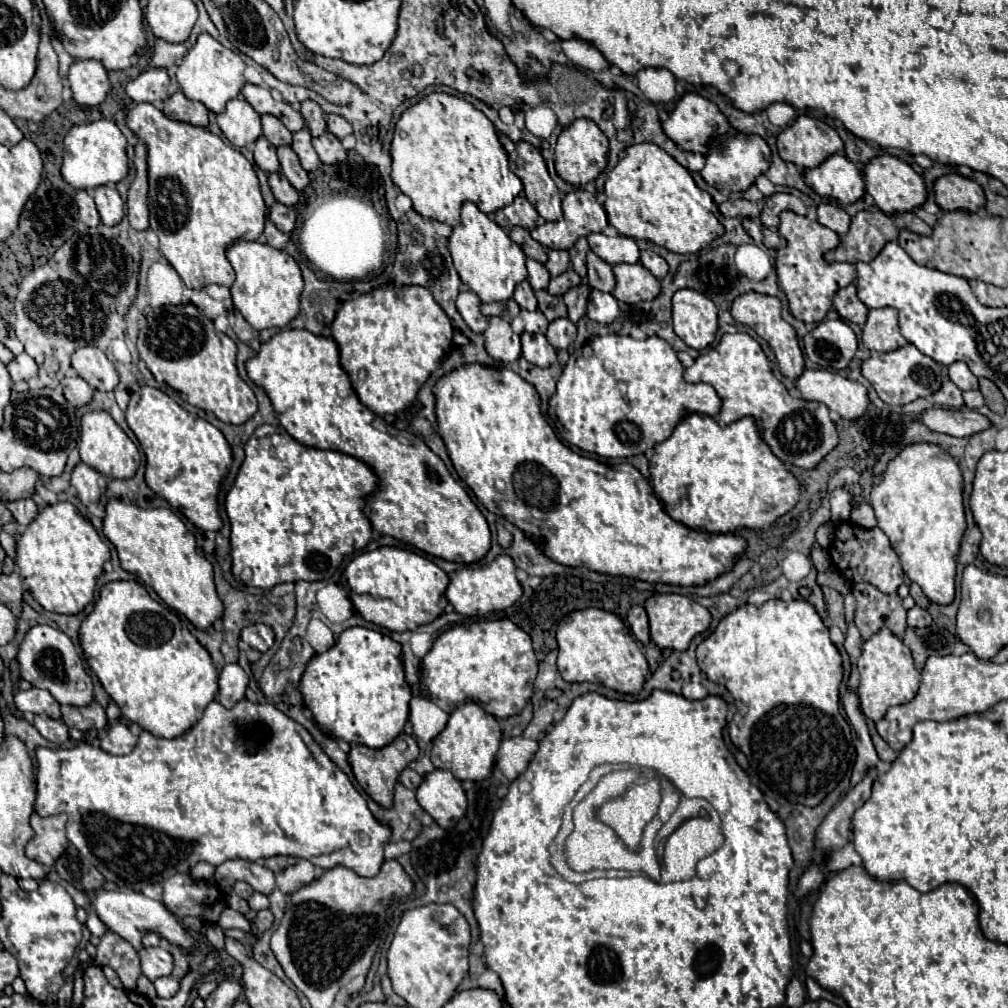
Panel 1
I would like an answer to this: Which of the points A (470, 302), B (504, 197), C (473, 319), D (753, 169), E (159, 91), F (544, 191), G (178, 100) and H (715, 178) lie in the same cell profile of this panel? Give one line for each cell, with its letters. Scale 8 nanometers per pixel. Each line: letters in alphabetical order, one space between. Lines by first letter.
A C
B
D H
E
F
G

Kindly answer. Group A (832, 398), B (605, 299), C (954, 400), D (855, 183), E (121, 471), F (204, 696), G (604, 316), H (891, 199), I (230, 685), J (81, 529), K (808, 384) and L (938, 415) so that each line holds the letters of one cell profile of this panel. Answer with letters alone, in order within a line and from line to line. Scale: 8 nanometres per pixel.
A K
B G
C
D
E
F
H
I
J
L

